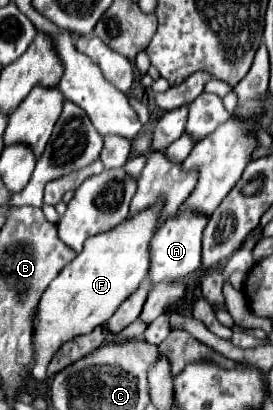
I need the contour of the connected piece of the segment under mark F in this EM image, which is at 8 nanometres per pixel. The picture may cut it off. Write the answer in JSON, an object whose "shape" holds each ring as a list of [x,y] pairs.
{"shape":[[[159,202],[131,220],[121,222],[109,232],[97,234],[85,242],[85,248],[81,254],[77,254],[63,272],[49,284],[49,288],[43,292],[41,302],[33,316],[33,352],[35,352],[35,364],[33,364],[33,378],[39,382],[47,382],[47,364],[51,362],[53,354],[75,336],[83,336],[93,332],[97,326],[103,326],[113,312],[119,308],[123,300],[127,300],[141,280],[147,276],[149,268],[149,240],[157,230],[157,218],[159,218]]]}

